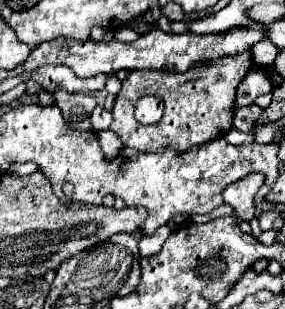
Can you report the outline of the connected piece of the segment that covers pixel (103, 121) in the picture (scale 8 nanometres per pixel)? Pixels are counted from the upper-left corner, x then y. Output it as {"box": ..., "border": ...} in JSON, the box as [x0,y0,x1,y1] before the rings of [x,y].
{"box":[90,104,112,132],"border":[[[98,104],[90,116],[90,122],[92,122],[92,132],[108,130],[112,124],[112,114],[102,104]]]}

